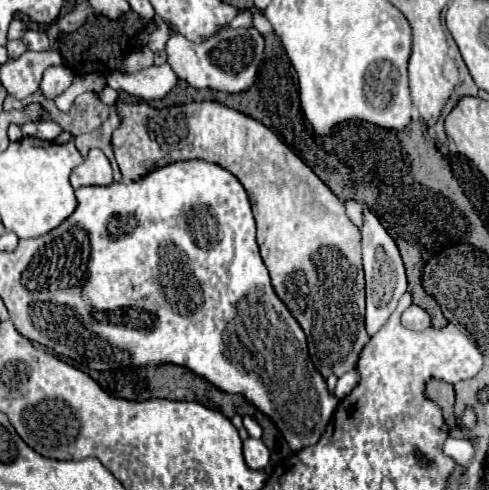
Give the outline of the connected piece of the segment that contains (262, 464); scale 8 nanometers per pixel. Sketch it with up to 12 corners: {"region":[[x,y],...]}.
{"region":[[243,441],[243,457],[249,469],[267,467],[271,453],[263,441]]}

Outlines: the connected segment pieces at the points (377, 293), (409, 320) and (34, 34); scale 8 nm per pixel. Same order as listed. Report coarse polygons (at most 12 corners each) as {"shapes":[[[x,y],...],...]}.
{"shapes":[[[363,205],[365,327],[375,335],[407,291],[393,237]],[[405,309],[405,327],[423,331],[431,327],[425,309]],[[27,31],[23,43],[31,51],[49,49],[43,31]]]}

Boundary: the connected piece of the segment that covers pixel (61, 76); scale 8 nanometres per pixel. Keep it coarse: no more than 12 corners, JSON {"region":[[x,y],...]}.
{"region":[[65,65],[43,73],[45,99],[59,97],[73,81]]}

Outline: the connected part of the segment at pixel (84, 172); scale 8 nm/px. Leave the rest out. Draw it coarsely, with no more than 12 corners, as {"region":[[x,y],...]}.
{"region":[[91,149],[71,173],[75,189],[111,185],[111,163],[101,149]]}

